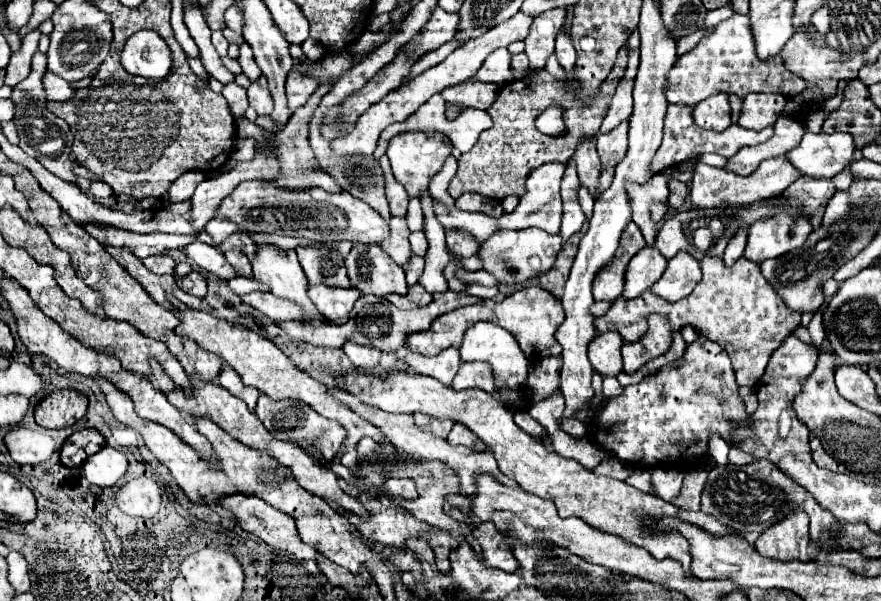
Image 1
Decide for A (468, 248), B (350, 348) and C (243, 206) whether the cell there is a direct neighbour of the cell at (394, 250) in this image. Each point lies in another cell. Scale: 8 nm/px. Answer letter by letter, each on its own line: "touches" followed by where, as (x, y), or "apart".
A: apart
B: apart
C: touches (388, 235)

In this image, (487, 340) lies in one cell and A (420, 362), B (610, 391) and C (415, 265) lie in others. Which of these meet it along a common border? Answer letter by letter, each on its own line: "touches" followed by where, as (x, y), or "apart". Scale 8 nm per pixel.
A: touches (459, 355)
B: apart
C: apart

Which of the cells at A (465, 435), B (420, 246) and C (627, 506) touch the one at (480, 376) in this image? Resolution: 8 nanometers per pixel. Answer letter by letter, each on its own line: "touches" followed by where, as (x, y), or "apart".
A: apart
B: apart
C: touches (472, 387)

